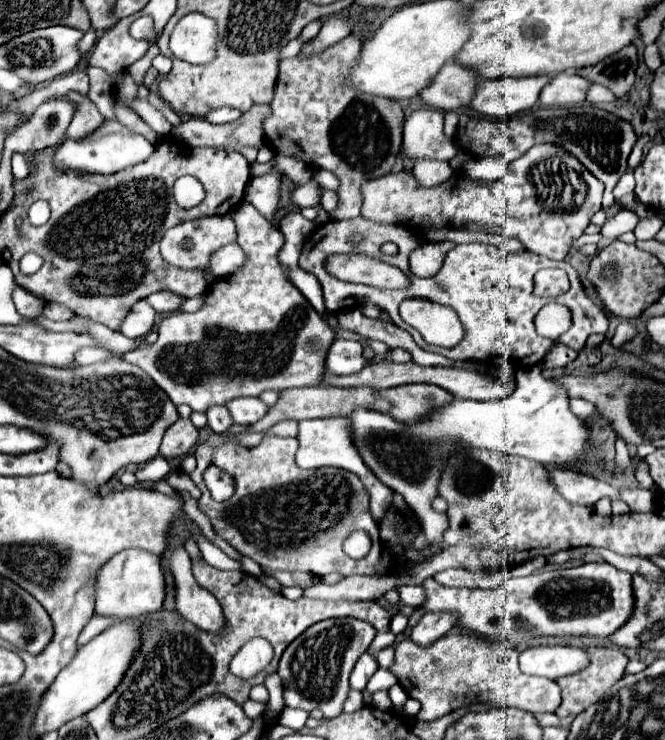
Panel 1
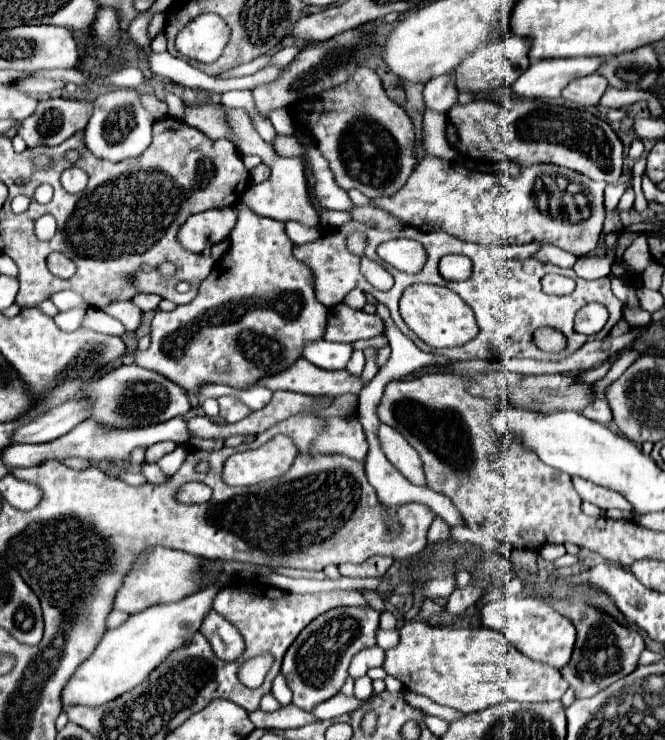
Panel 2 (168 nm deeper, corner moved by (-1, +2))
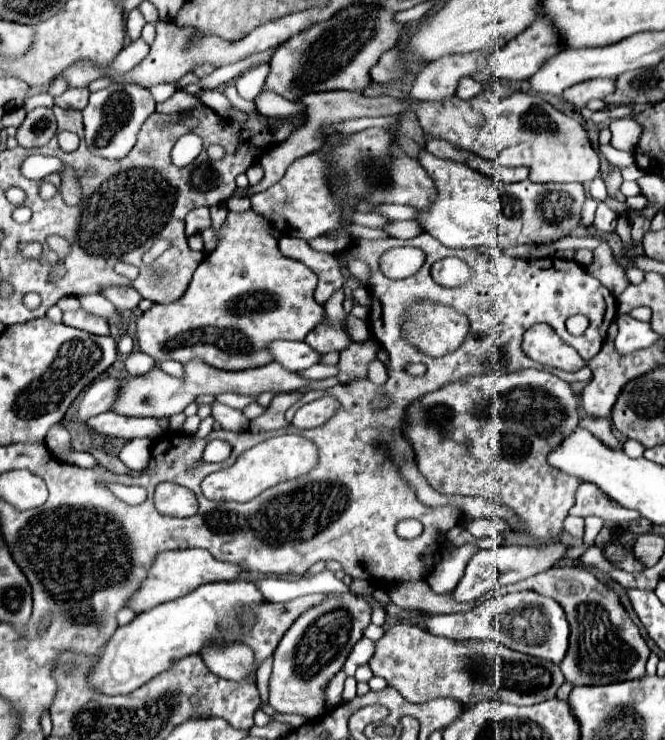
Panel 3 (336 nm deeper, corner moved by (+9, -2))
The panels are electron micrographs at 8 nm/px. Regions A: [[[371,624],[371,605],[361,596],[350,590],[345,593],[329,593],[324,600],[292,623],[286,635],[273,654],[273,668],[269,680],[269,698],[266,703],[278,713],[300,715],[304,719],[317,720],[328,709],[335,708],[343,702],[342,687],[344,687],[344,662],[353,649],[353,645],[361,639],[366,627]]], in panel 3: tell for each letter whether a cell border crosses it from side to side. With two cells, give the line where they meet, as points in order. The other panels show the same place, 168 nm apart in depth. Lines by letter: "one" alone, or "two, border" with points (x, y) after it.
A: two, border (339, 670), (326, 683), (324, 688), (322, 697), (324, 704), (328, 708)

